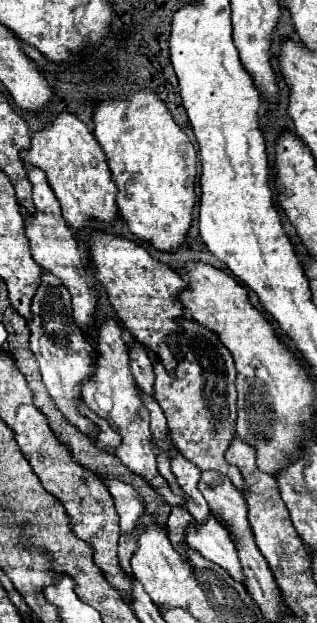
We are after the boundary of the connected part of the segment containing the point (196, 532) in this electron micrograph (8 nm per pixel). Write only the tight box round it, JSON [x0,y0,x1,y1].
[186,517,244,585]

